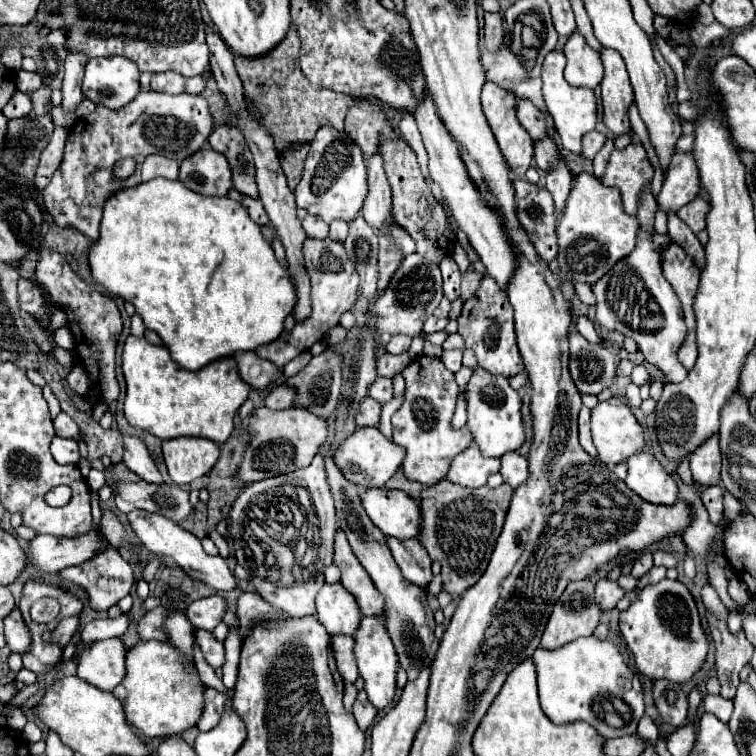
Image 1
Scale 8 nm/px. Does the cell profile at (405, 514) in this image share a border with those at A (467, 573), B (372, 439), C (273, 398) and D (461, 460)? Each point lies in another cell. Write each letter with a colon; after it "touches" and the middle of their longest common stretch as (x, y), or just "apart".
A: touches (419, 519)
B: touches (372, 487)
C: apart
D: apart

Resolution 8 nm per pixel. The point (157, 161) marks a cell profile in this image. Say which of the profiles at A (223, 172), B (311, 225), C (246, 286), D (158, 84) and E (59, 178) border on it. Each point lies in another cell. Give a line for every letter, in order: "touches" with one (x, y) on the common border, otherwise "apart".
A: touches (178, 170)
B: apart
C: touches (161, 177)
D: apart
E: touches (156, 154)

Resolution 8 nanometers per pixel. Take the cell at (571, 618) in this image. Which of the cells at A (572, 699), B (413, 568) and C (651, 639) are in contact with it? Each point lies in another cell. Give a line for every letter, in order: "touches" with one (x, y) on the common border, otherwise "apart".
A: touches (564, 644)
B: apart
C: apart

